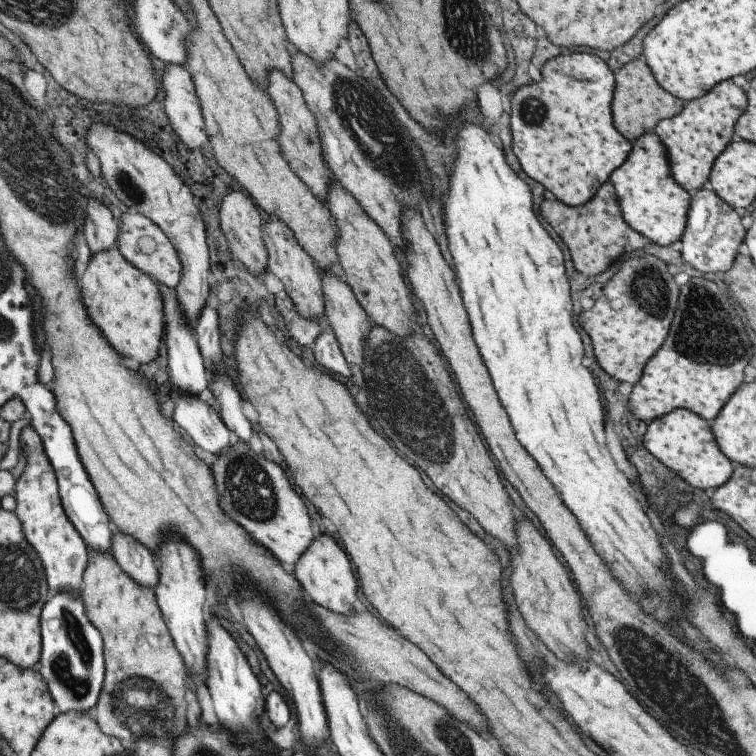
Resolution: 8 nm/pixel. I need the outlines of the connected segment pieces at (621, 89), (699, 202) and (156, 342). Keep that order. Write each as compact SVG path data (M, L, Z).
M634 59L615 71L616 86L612 99L612 116L616 130L633 141L643 134L654 132L661 120L674 118L682 112L686 102L666 92L659 84L647 62Z
M709 187L692 193L686 228L682 233L682 250L680 258L684 258L692 268L700 272L726 272L734 264L739 246L746 238L746 229L742 226L742 218L734 208Z
M116 246L92 254L92 260L80 276L82 300L92 322L106 334L106 340L124 356L140 364L158 356L165 334L164 301L158 283L136 266L132 266Z

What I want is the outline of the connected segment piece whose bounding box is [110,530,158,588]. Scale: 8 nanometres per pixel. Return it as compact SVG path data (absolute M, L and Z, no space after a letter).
M112 530L113 542L110 552L120 568L140 582L146 588L155 588L158 584L158 567L154 554L136 542L134 538L122 534L120 530Z

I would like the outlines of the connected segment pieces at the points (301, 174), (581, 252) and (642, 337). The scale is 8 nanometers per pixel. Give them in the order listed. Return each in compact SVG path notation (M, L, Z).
M272 70L268 74L269 85L266 92L271 97L271 101L278 112L280 122L280 134L278 134L278 144L282 150L282 156L290 164L290 168L298 178L306 184L310 192L314 194L322 204L326 205L330 183L333 181L333 173L327 166L324 156L322 156L322 146L320 142L320 132L318 132L317 120L308 108L302 90L298 85L280 70Z
M609 180L582 206L571 207L559 200L544 200L540 214L562 236L564 244L570 248L576 270L586 276L605 272L623 253L641 250L651 243L623 218L616 190Z
M645 255L643 258L628 258L620 270L606 282L601 294L593 300L594 306L590 310L582 312L578 322L592 338L592 346L598 358L598 364L608 372L612 378L618 378L622 383L635 385L640 378L646 363L656 354L656 351L664 344L672 319L674 318L680 296L680 286L674 281L674 271L661 259Z

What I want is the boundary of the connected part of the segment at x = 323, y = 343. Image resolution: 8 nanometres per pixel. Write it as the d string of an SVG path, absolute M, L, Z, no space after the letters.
M332 330L318 335L314 342L314 356L322 368L340 376L350 376L350 368L346 364L340 343L336 340L336 335L332 334Z

